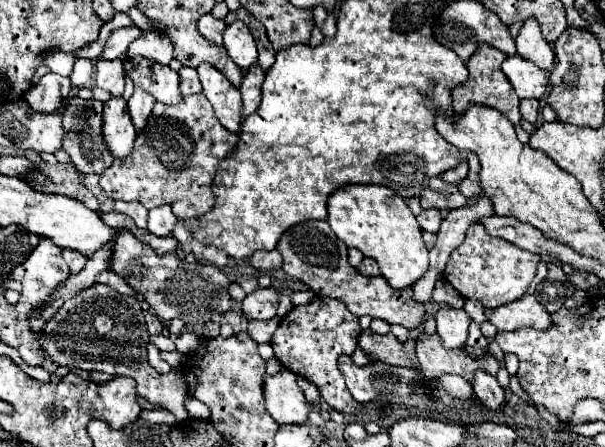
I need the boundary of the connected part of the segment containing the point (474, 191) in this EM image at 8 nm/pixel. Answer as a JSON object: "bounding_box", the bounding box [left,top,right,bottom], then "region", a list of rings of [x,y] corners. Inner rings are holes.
{"bounding_box":[457,153,481,199],"region":[[[469,153],[467,155],[467,161],[469,161],[469,175],[457,185],[459,191],[467,197],[467,199],[477,199],[481,197],[481,185],[479,185],[479,159],[475,153]]]}

